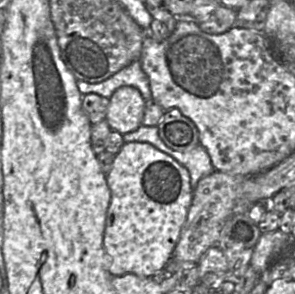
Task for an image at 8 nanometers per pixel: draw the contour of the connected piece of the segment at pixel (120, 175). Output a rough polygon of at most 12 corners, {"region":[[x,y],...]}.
{"region":[[151,144],[114,156],[103,236],[112,277],[172,258],[190,174]]}

